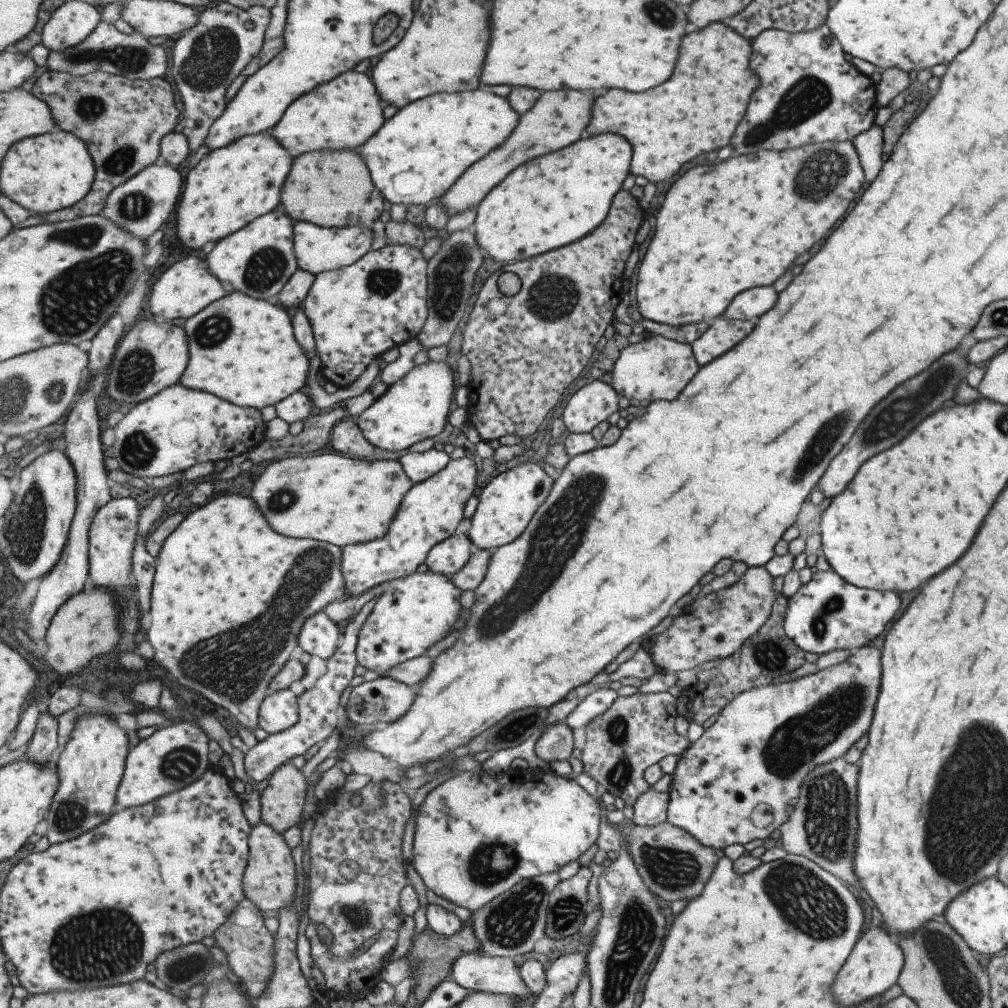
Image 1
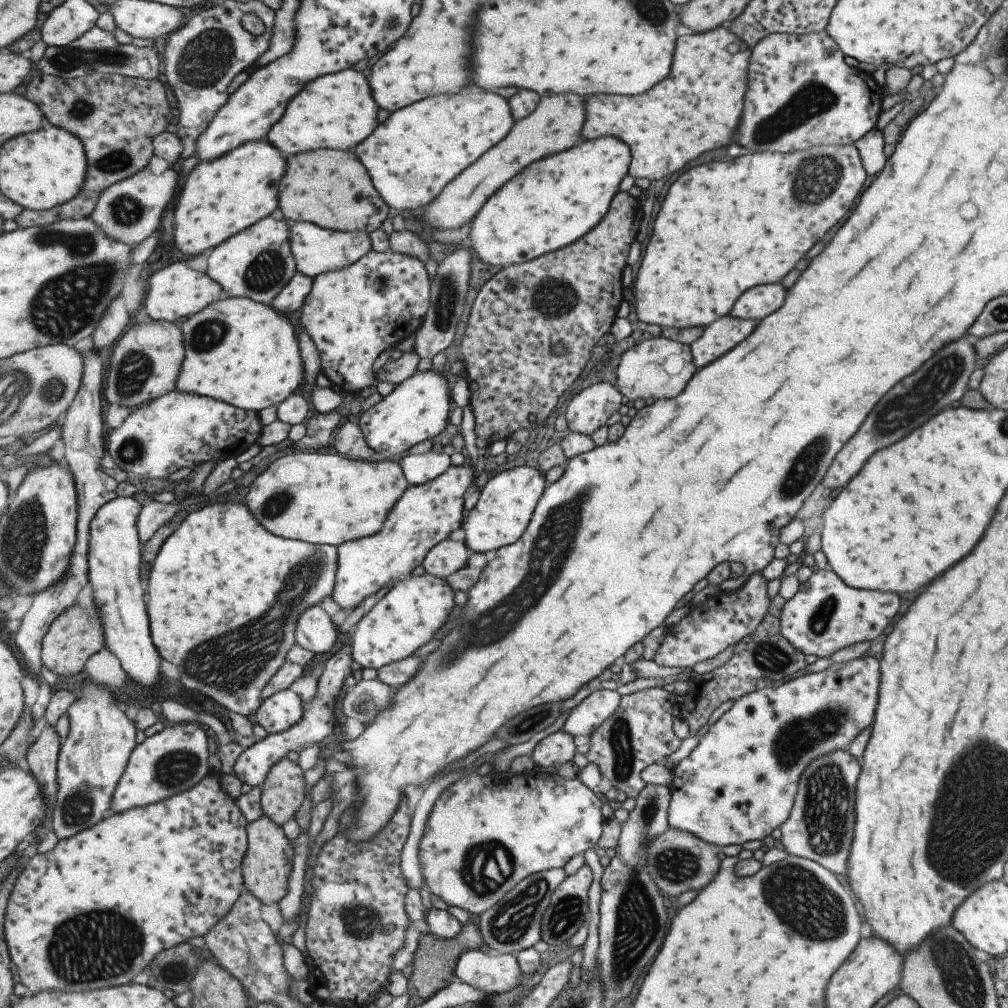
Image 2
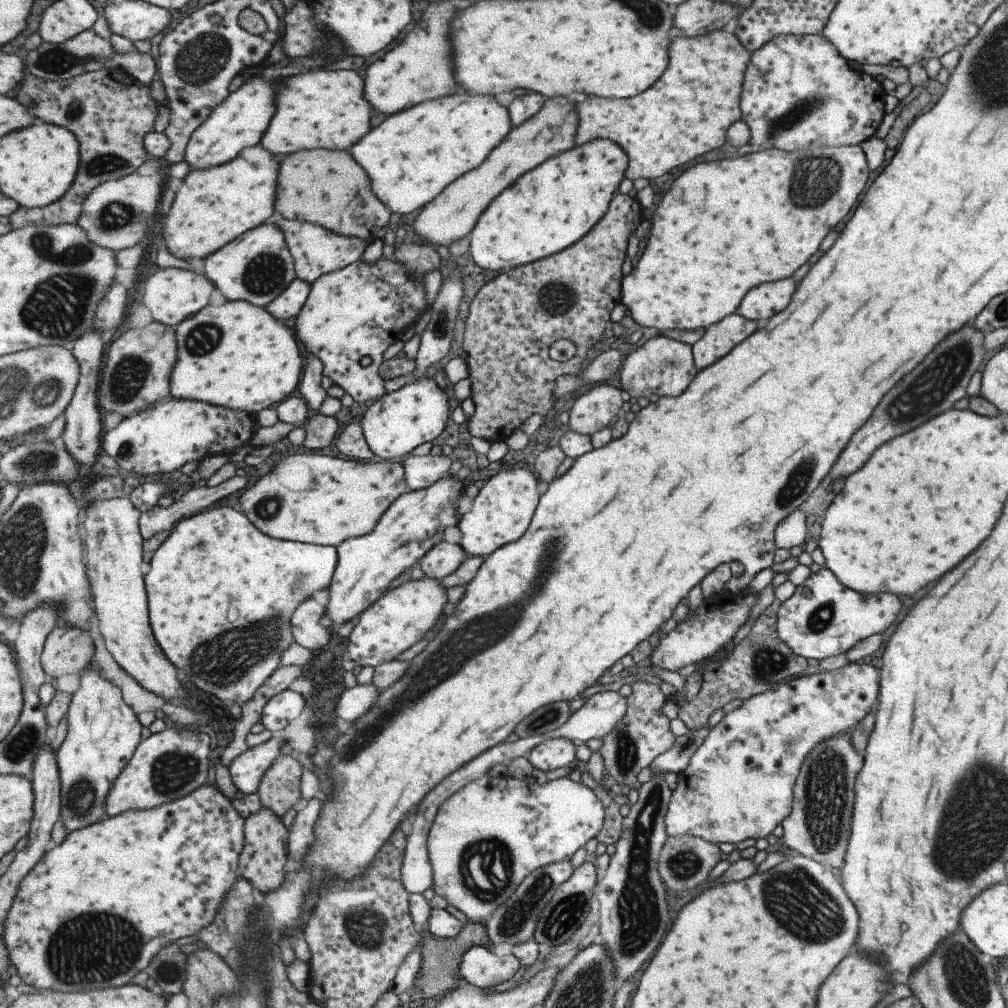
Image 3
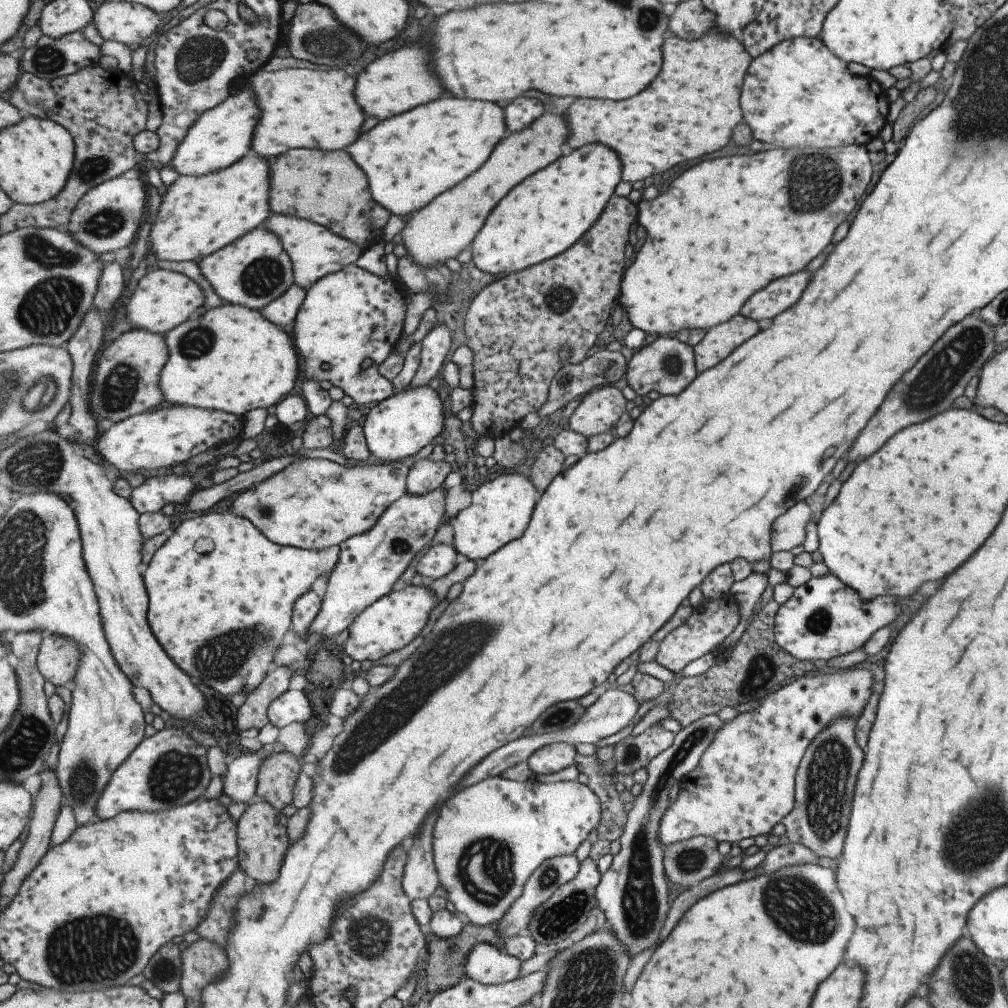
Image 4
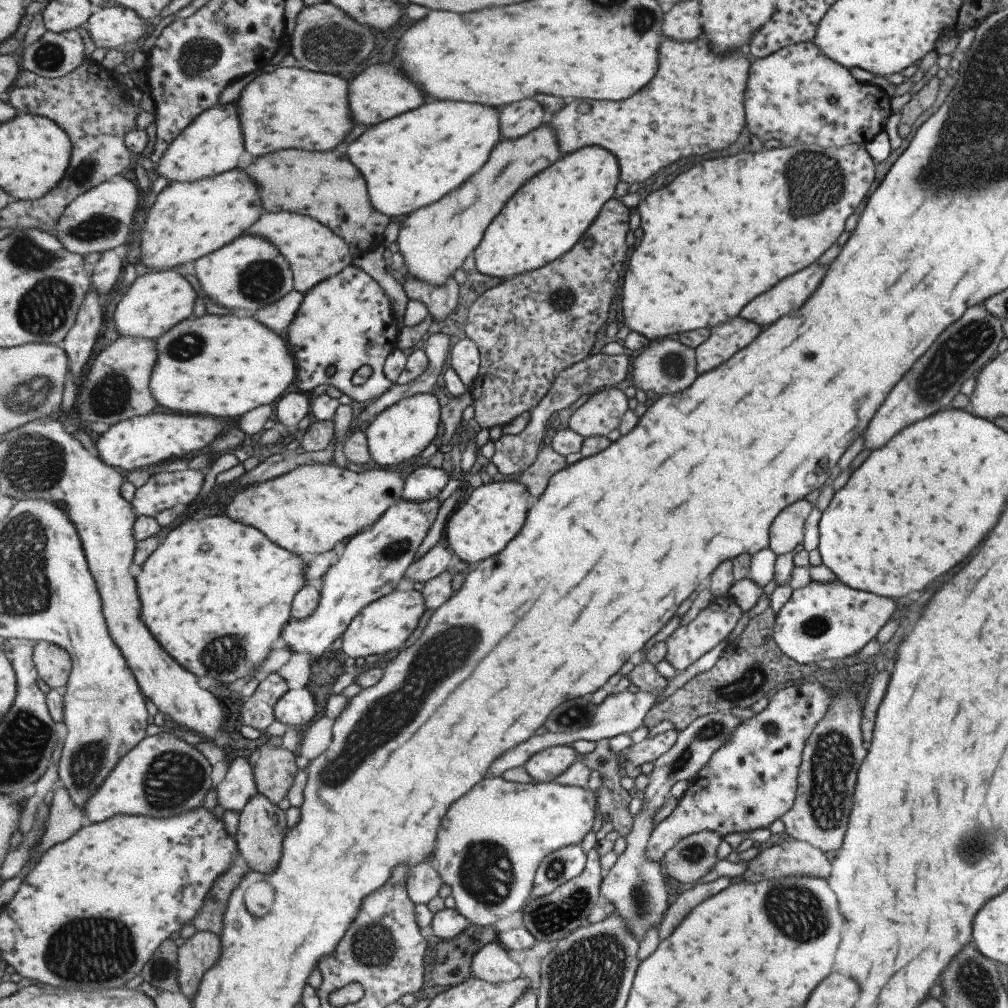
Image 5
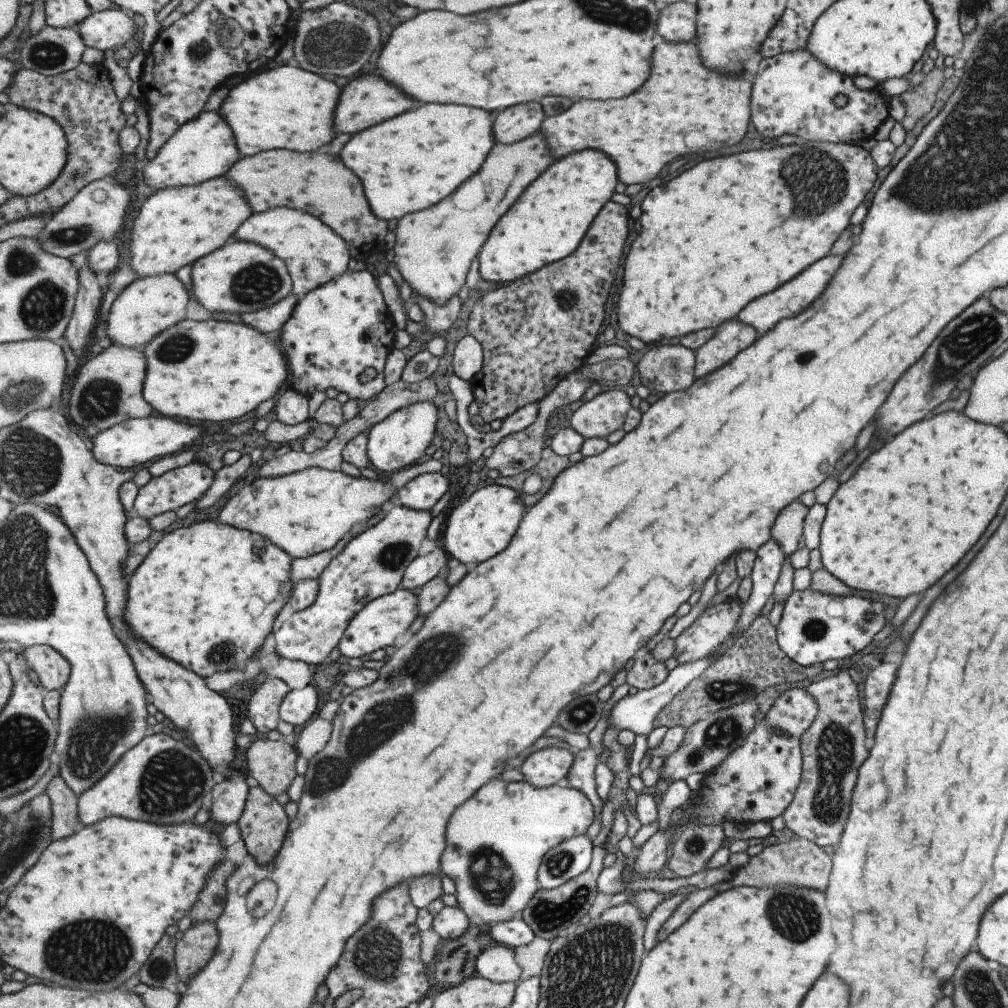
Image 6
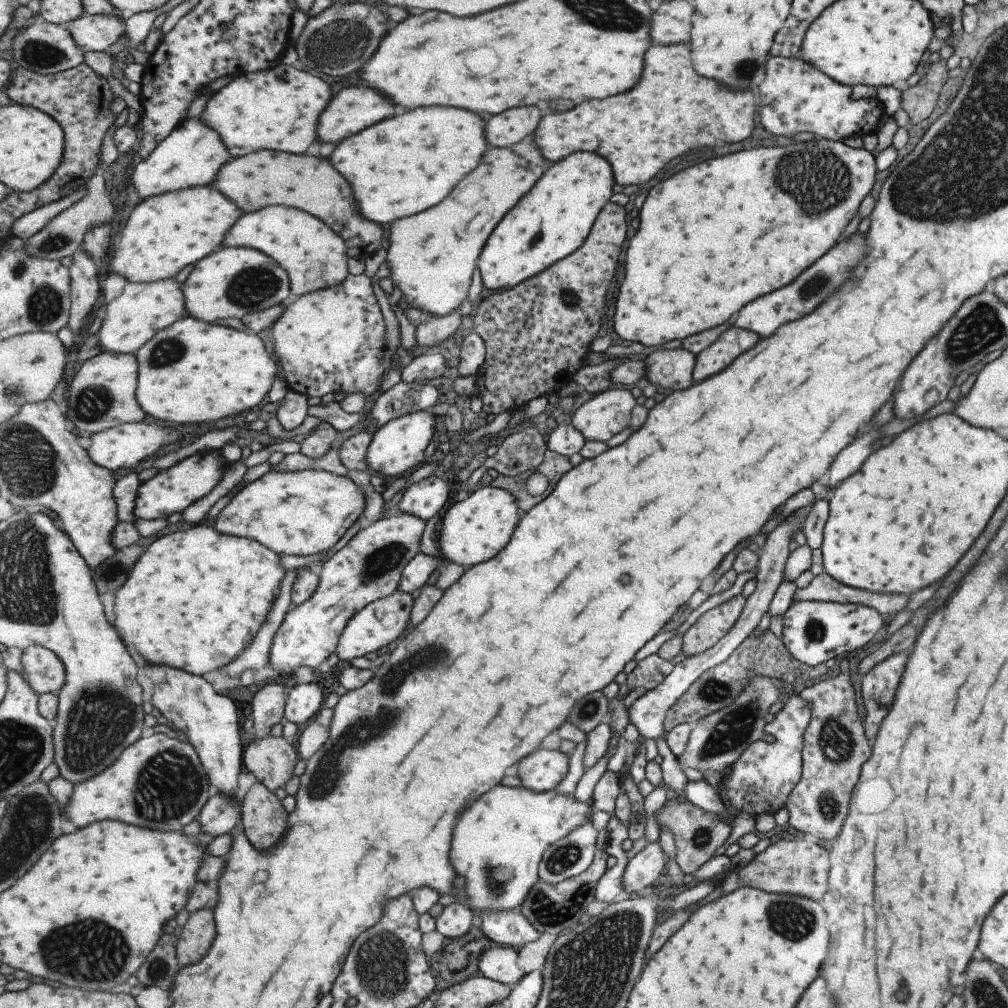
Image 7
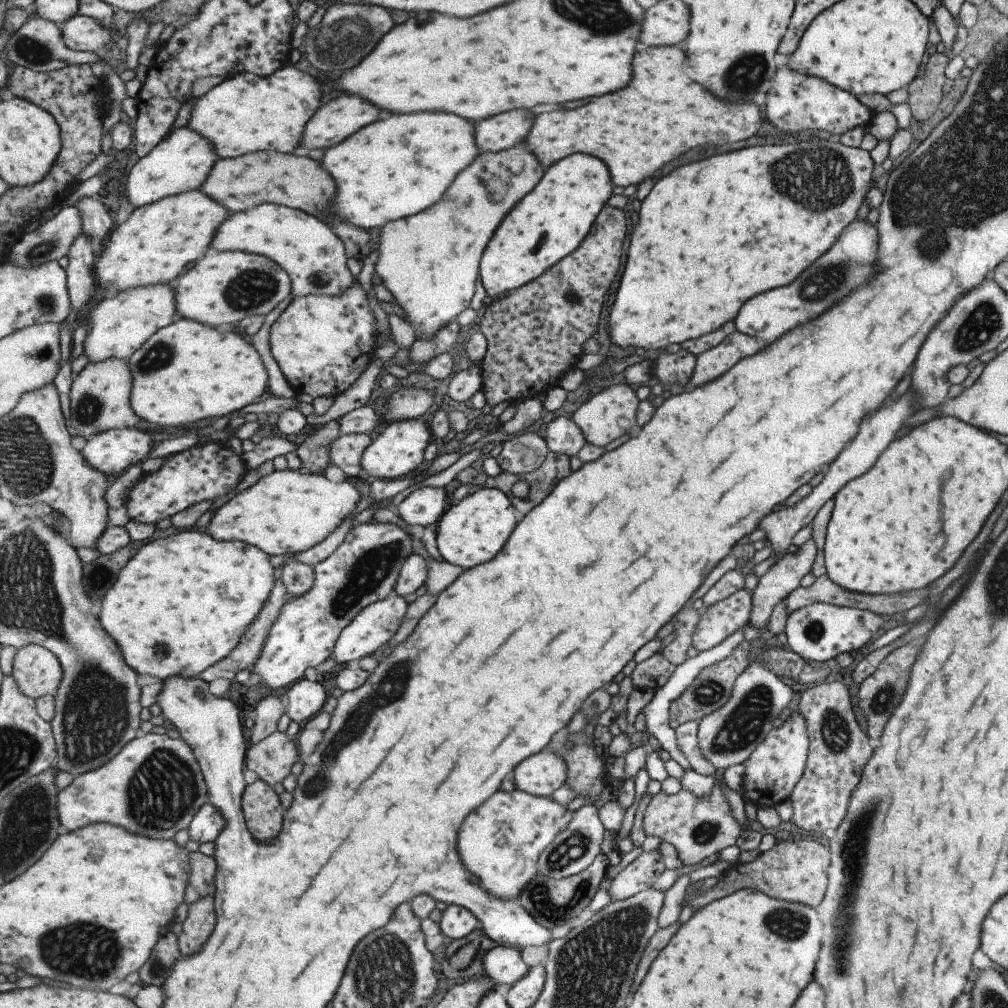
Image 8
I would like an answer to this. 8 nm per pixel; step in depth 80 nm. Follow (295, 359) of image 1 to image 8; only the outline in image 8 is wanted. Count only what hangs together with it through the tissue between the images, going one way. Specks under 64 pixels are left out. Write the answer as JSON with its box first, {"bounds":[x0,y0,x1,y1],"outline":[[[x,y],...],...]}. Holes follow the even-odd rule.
{"bounds":[127,318,269,426],"outline":[[[178,318],[173,324],[158,330],[131,358],[127,359],[127,362],[134,372],[132,406],[143,420],[159,424],[159,426],[189,426],[189,424],[195,424],[197,420],[227,416],[231,412],[237,412],[237,410],[253,404],[253,402],[257,402],[261,398],[261,393],[265,392],[267,386],[269,386],[269,374],[267,374],[267,368],[265,368],[265,361],[253,342],[247,342],[240,333],[230,328],[219,329],[193,319]]]}

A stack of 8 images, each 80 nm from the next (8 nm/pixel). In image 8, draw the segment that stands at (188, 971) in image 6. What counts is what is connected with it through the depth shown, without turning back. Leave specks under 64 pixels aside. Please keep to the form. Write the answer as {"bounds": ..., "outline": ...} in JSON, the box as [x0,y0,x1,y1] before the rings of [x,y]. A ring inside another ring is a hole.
{"bounds":[179,896,217,956],"outline":[[[211,896],[194,902],[189,908],[191,912],[189,912],[189,918],[185,920],[185,930],[179,936],[179,946],[181,946],[183,956],[201,952],[217,924],[215,902]]]}

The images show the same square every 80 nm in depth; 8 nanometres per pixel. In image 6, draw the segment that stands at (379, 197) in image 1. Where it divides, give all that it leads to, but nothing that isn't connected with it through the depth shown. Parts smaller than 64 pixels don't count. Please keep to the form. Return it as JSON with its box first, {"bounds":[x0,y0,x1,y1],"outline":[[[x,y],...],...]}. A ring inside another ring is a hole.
{"bounds":[226,150,387,261],"outline":[[[270,150],[241,158],[226,177],[240,189],[245,188],[247,196],[251,196],[250,205],[255,213],[289,207],[319,217],[348,242],[357,261],[386,251],[387,221],[369,208],[361,178],[347,168],[339,156]]]}

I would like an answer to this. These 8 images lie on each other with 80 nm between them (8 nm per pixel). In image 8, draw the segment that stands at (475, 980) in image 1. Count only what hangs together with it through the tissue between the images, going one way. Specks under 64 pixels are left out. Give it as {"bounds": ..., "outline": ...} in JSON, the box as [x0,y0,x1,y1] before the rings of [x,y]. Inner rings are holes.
{"bounds":[483,945,529,985],"outline":[[[497,945],[483,956],[486,975],[499,985],[516,985],[529,971],[522,951],[510,945]]]}

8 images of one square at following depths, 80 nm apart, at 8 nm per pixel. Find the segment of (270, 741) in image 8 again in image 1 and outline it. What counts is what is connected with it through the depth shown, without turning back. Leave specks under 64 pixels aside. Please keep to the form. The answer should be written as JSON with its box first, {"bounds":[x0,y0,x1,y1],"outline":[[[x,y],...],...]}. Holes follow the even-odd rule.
{"bounds":[261,763,307,832],"outline":[[[287,763],[279,767],[270,776],[268,785],[261,792],[261,822],[271,825],[277,832],[287,832],[293,826],[299,826],[301,814],[305,808],[305,794],[307,794],[307,778],[301,769]]]}

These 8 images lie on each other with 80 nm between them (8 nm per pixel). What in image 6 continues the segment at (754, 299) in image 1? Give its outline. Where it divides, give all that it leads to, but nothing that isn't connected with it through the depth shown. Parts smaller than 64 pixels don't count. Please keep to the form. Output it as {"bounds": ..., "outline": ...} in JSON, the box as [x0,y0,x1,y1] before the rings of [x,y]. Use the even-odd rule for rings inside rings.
{"bounds":[737,256,841,334],"outline":[[[825,256],[825,258],[817,260],[815,264],[811,264],[809,268],[805,268],[801,274],[797,274],[797,276],[791,278],[791,280],[787,280],[787,282],[781,284],[779,288],[775,288],[773,292],[769,292],[769,294],[765,294],[765,296],[759,296],[759,300],[757,300],[757,298],[751,300],[751,302],[737,314],[737,318],[743,320],[743,324],[753,326],[759,334],[771,330],[781,318],[795,316],[795,314],[799,314],[805,306],[809,306],[811,300],[815,300],[815,298],[821,294],[821,290],[827,286],[827,280],[833,276],[833,272],[835,272],[835,268],[839,266],[839,262],[841,262],[841,256]]]}

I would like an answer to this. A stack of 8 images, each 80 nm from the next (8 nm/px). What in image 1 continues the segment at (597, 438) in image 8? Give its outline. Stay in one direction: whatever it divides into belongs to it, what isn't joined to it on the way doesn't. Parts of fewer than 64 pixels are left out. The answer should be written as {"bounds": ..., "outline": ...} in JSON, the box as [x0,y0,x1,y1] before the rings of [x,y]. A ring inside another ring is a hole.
{"bounds":[562,380,619,433],"outline":[[[593,380],[573,393],[562,412],[569,433],[592,433],[605,421],[613,421],[619,411],[619,397],[613,384]]]}

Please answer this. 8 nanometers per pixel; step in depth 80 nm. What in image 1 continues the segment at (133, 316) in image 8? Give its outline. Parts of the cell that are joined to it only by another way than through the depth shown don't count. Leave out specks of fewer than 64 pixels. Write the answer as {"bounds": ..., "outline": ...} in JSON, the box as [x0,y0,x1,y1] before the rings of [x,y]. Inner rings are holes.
{"bounds":[150,255,227,320],"outline":[[[188,255],[172,264],[155,282],[150,309],[153,314],[164,315],[169,320],[177,320],[177,318],[189,320],[210,304],[222,299],[227,294],[223,286],[222,280],[219,280],[209,267],[201,266],[201,258]]]}

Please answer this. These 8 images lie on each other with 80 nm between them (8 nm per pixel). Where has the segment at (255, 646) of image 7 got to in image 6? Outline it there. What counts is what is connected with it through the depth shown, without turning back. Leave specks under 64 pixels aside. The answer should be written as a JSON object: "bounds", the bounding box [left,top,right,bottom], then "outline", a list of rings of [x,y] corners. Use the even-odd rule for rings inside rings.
{"bounds":[292,536,352,586],"outline":[[[343,536],[343,540],[339,540],[339,544],[331,550],[323,550],[315,556],[307,556],[307,558],[294,559],[292,579],[294,586],[297,582],[307,579],[317,579],[328,569],[328,566],[344,551],[345,546],[352,539],[352,536]]]}

